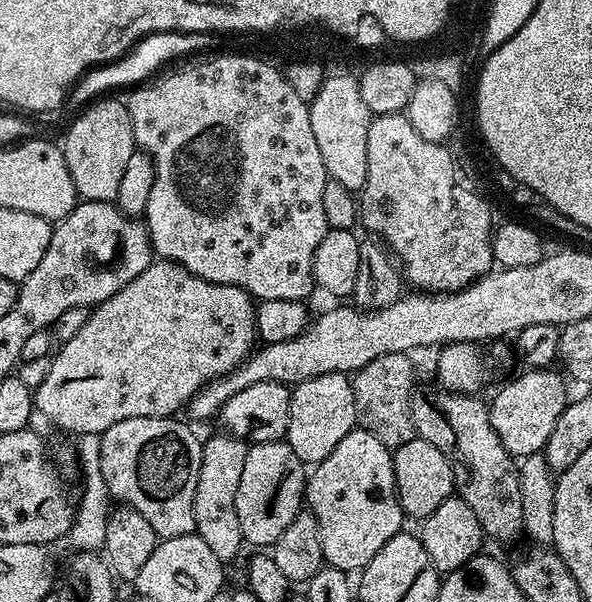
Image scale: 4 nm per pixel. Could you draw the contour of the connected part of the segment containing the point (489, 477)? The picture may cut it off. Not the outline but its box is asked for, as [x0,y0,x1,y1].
[411,387,524,540]

